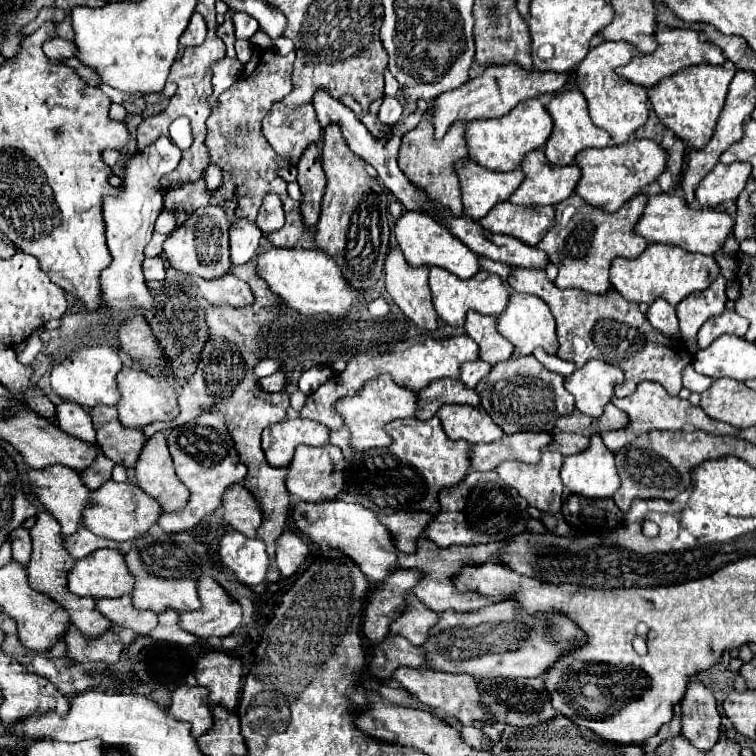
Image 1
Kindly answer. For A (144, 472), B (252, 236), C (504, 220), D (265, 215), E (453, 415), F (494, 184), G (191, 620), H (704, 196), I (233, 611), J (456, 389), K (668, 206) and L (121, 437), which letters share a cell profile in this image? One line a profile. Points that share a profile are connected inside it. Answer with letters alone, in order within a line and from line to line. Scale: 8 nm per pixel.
A
B
C
D
E
F
G I
H
J
K
L

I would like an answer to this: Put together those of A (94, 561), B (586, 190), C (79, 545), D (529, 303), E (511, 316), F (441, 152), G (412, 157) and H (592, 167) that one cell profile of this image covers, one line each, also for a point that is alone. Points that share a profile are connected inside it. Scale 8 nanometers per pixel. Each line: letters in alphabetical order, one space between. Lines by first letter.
A
B H
C
D E
F G

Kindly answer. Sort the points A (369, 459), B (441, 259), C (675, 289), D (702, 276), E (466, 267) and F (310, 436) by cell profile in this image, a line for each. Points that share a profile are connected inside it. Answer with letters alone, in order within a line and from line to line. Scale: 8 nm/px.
A
B E
C D
F

